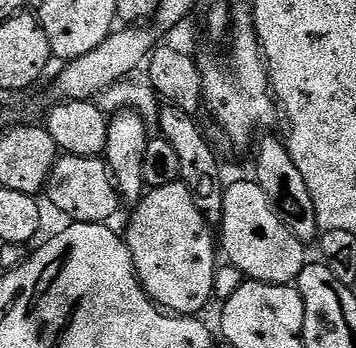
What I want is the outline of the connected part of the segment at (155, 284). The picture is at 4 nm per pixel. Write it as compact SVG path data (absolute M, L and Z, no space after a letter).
M181 180L168 187L151 189L137 205L133 206L131 213L134 214L126 225L124 240L132 255L136 275L150 300L175 315L201 314L201 309L214 297L214 271L219 264L220 253L216 248L215 230L196 207L192 191L188 191L188 187L183 185Z

